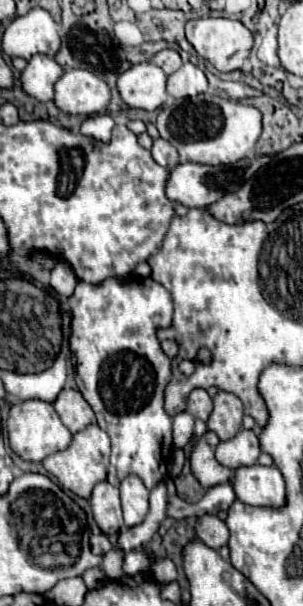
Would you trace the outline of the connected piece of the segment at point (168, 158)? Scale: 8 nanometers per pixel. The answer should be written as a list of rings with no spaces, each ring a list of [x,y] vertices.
[[[162,137],[154,139],[150,151],[152,151],[154,161],[162,167],[174,167],[178,163],[178,151],[168,141],[164,141]]]

